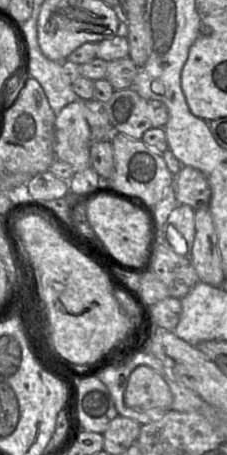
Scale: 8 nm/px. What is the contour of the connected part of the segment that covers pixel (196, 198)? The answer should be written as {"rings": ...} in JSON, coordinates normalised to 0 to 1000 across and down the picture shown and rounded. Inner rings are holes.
{"rings":[[[806,365],[771,385],[771,435],[784,448],[855,462],[916,457],[930,413],[894,380],[855,367]]]}

